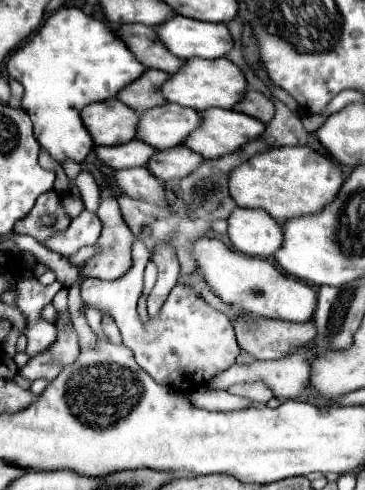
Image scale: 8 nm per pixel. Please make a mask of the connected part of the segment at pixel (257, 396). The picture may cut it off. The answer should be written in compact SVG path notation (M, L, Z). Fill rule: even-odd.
M264 381L232 385L232 387L228 387L228 393L232 393L232 395L240 395L240 397L248 397L248 399L252 399L252 401L258 403L258 405L262 405L262 403L266 403L268 399L274 397L272 389L270 389Z

